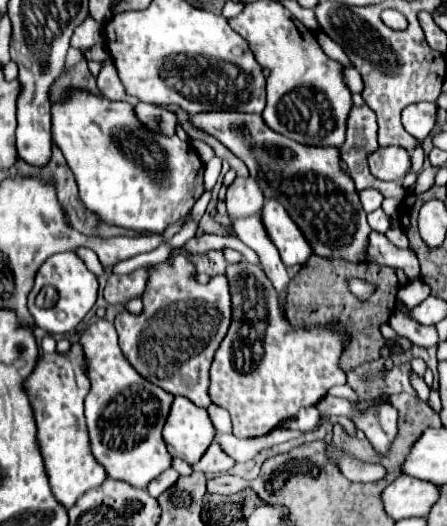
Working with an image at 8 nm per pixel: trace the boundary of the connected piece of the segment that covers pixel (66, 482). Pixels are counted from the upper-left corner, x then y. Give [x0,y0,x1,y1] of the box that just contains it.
[23,343,107,509]

